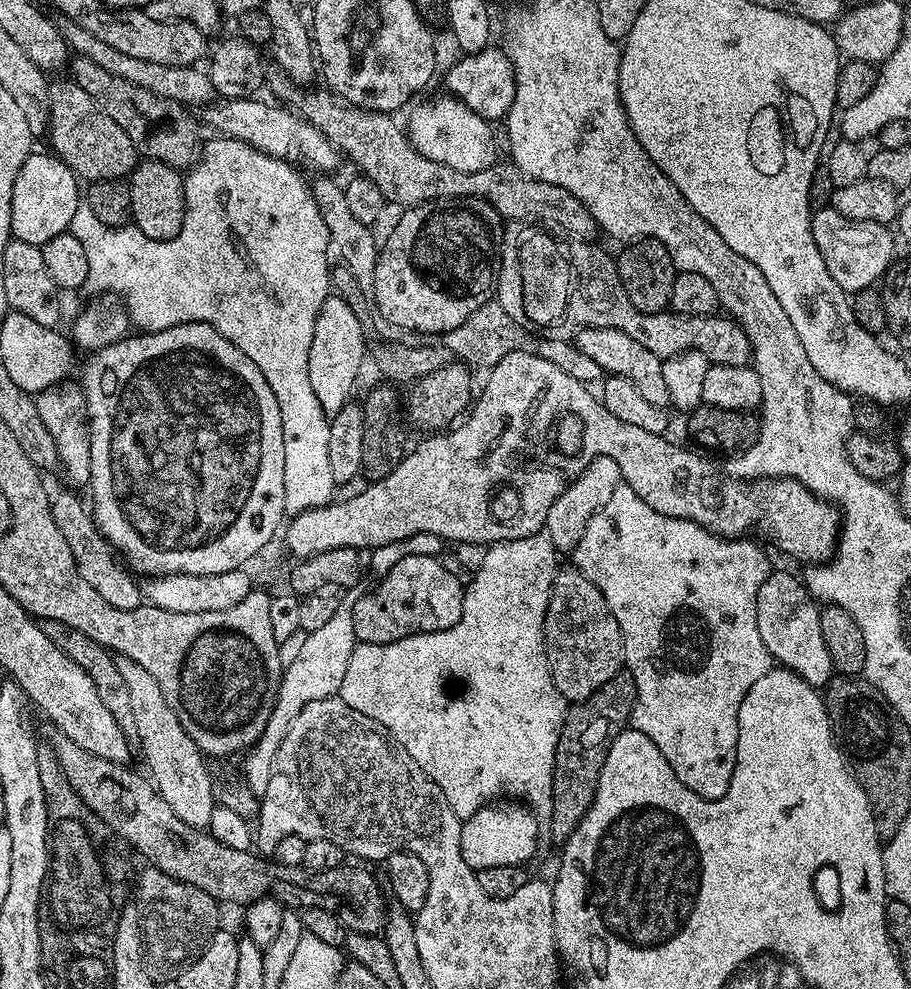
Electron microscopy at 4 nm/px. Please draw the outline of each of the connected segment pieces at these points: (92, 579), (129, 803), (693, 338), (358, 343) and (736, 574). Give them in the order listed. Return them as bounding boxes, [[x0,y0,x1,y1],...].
[[51,492,141,610],[46,730,386,936],[602,304,752,366],[308,294,366,417],[570,482,774,800]]

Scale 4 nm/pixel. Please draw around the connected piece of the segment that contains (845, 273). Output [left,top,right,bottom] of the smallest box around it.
[812,206,894,294]

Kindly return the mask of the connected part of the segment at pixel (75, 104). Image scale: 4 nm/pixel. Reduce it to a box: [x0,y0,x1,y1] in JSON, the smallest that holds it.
[47,78,138,181]

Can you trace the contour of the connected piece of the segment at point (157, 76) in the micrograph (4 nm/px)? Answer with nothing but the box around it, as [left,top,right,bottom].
[55,15,218,106]

